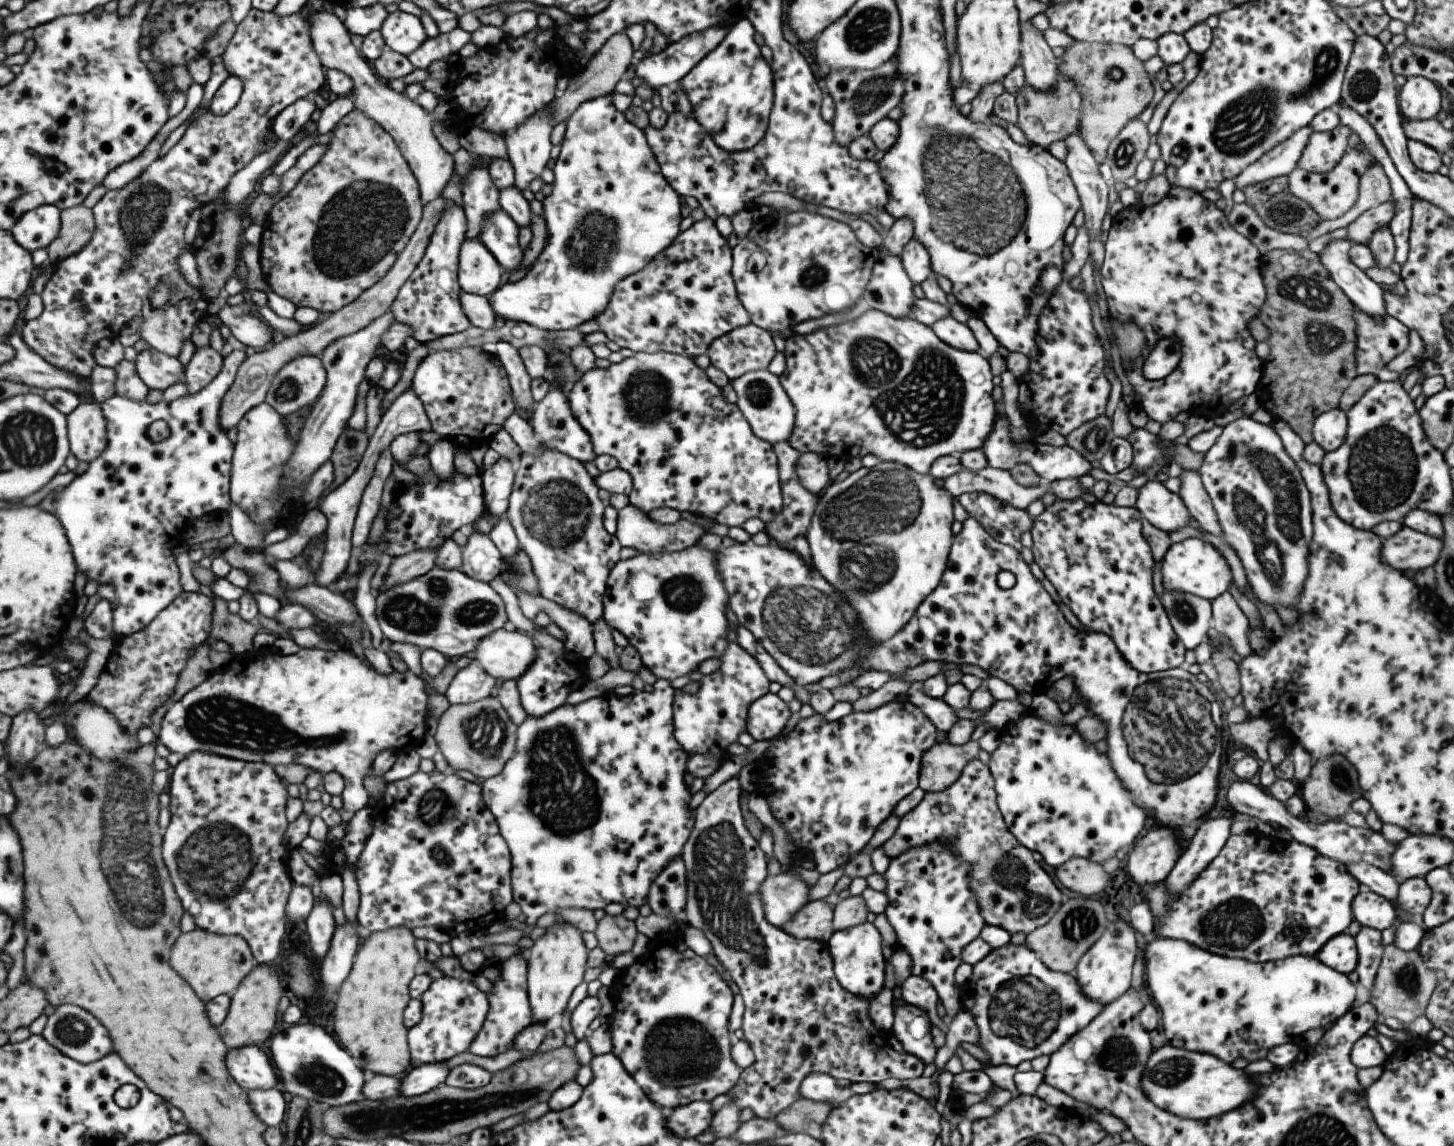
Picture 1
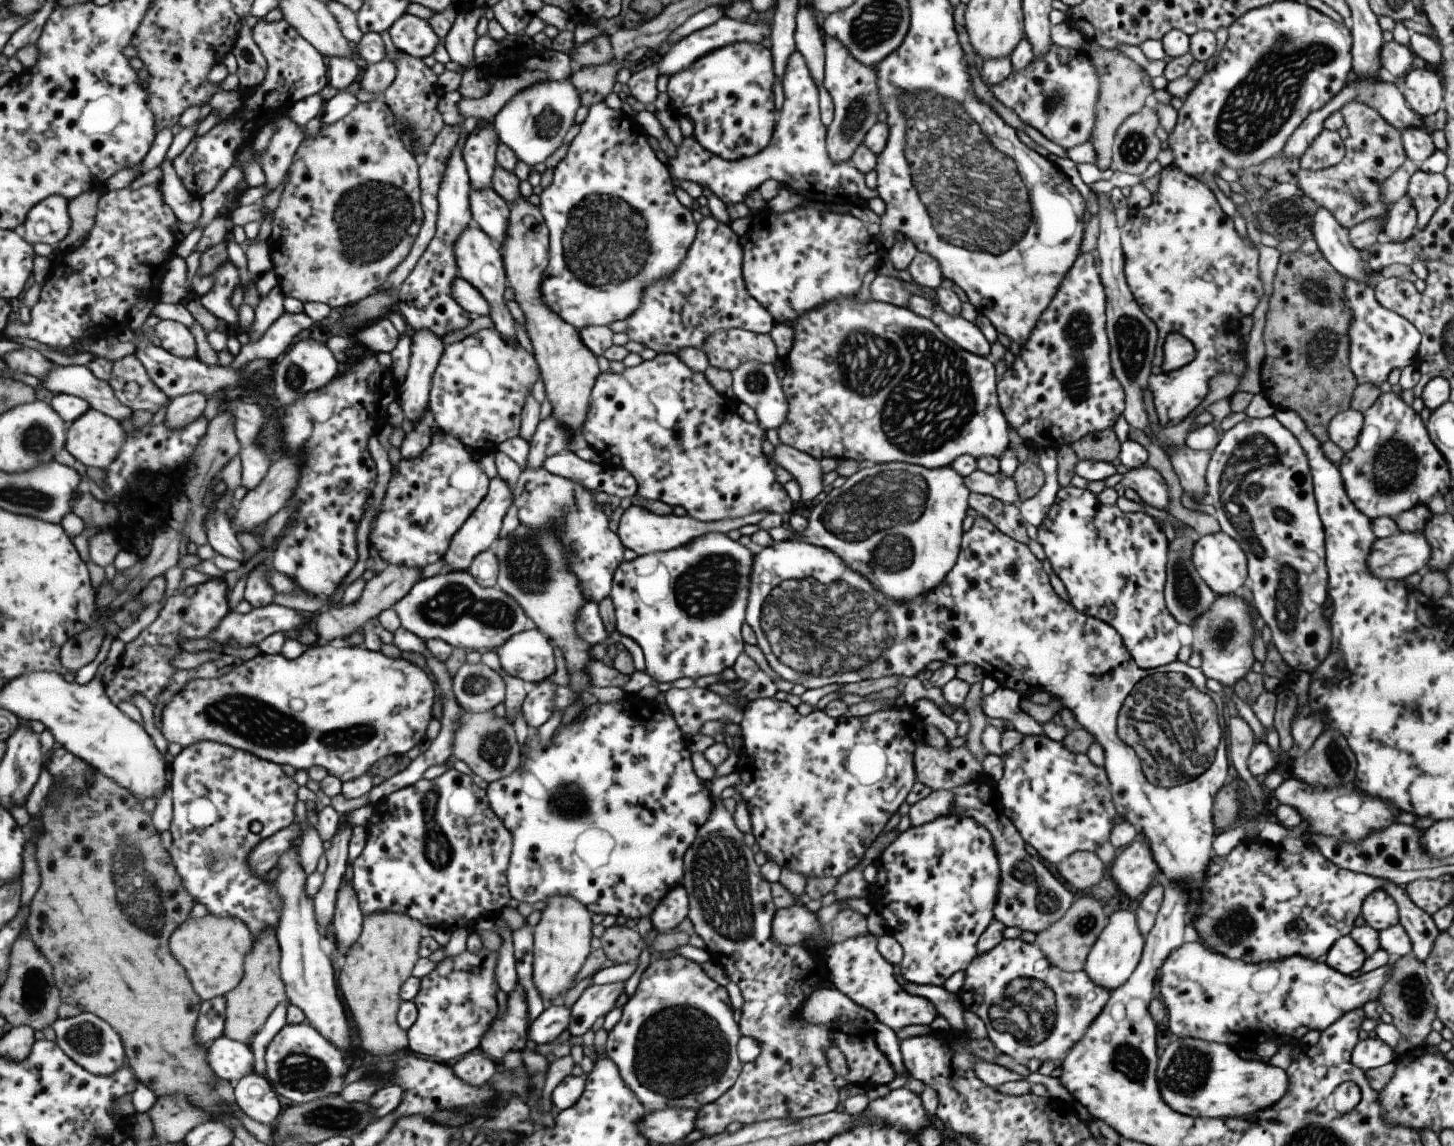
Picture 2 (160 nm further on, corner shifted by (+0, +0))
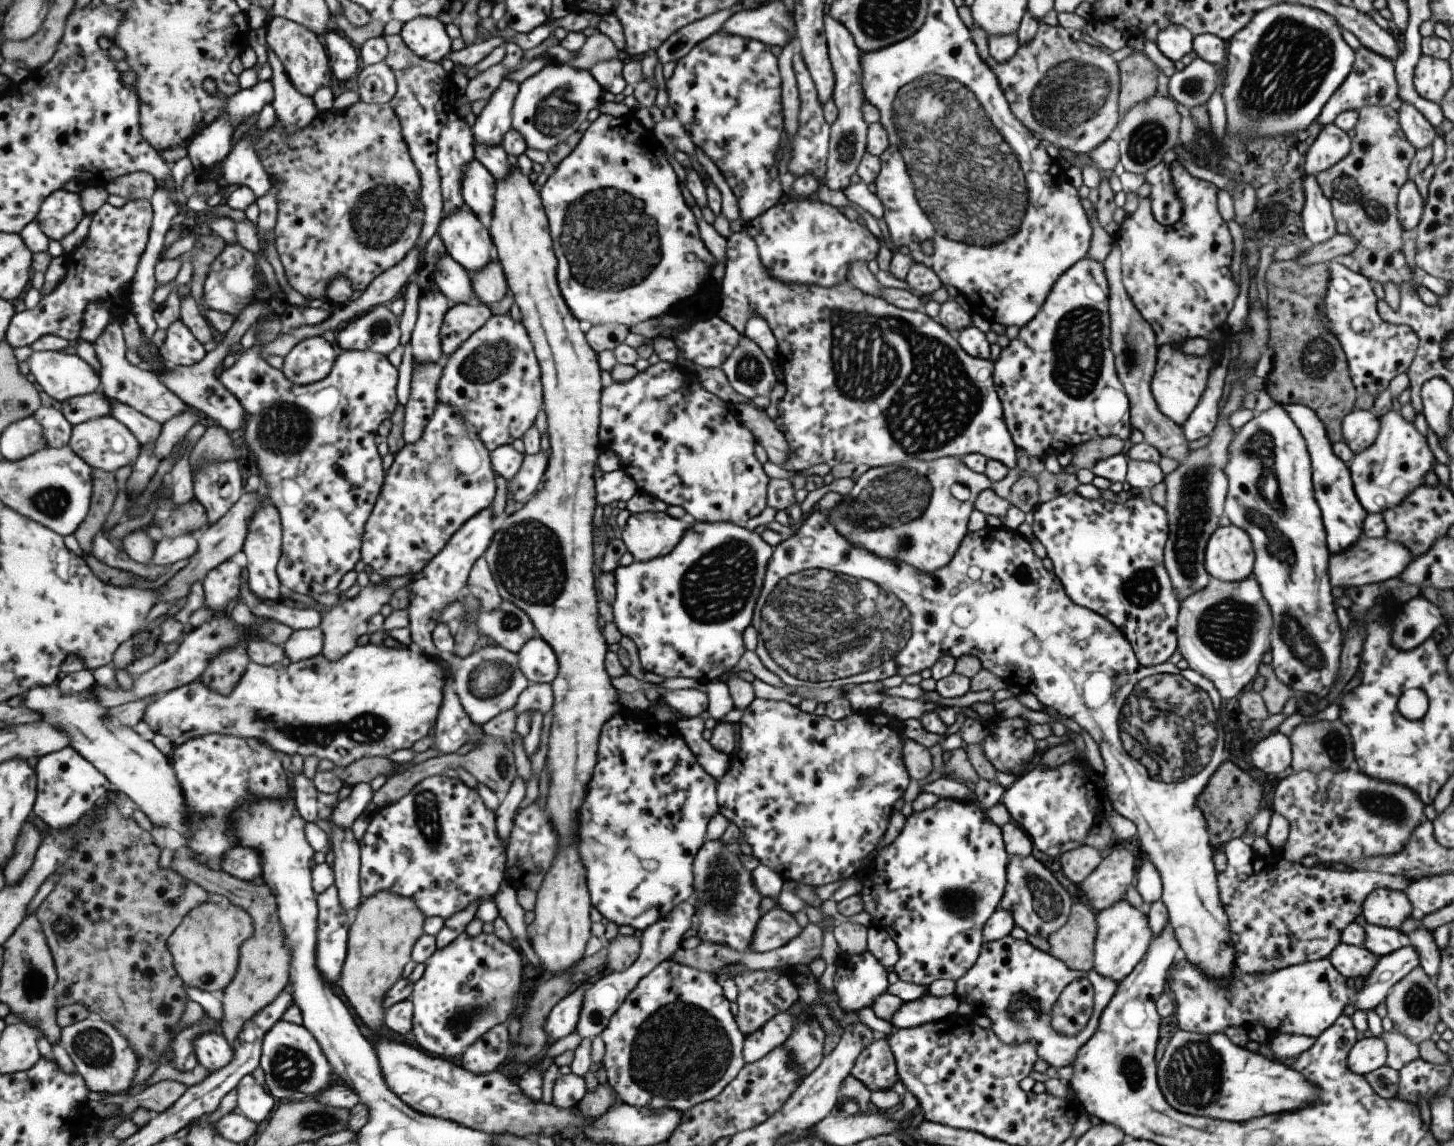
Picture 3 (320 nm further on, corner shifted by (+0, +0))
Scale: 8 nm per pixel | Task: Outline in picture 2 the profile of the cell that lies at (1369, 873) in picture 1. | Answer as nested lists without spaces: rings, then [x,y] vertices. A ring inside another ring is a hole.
[[[1384,881],[1382,889],[1396,902],[1398,923],[1403,927],[1410,940],[1410,953],[1419,961],[1424,962],[1434,947],[1438,935],[1433,919],[1418,909],[1407,898],[1404,890],[1389,881]]]

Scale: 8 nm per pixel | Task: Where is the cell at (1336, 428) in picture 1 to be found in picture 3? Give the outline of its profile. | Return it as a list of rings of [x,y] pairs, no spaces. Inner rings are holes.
[[[1352,409],[1347,416],[1343,416],[1340,430],[1341,441],[1352,453],[1359,453],[1373,444],[1379,422],[1371,412]]]

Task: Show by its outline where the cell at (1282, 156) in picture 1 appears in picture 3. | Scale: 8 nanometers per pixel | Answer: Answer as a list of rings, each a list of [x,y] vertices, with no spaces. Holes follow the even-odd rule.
[[[1361,47],[1354,52],[1354,62],[1349,75],[1337,88],[1337,91],[1331,94],[1331,97],[1325,102],[1323,109],[1315,116],[1313,122],[1325,126],[1333,123],[1338,113],[1362,108],[1364,105],[1394,106],[1397,109],[1399,106],[1397,93],[1393,62],[1379,56],[1379,54],[1375,54],[1375,52],[1371,52],[1371,50],[1367,50],[1367,48]]]

